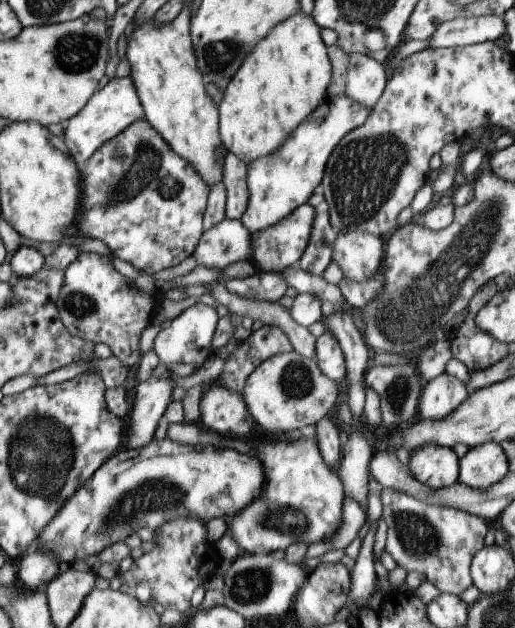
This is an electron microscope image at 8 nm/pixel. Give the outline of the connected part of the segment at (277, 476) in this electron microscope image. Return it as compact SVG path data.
M301 436L297 440L288 441L276 438L269 439L266 443L258 445L258 461L264 465L264 489L262 495L252 501L252 505L244 507L236 517L227 521L227 529L232 531L232 539L246 554L271 554L272 552L285 551L293 543L305 543L312 545L324 539L330 539L342 523L342 511L344 511L344 487L337 472L326 465L320 455L318 443L315 437Z

